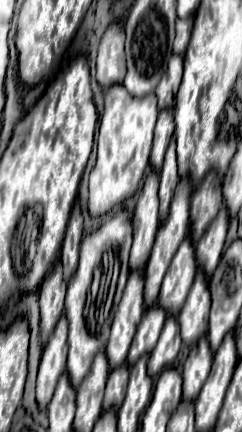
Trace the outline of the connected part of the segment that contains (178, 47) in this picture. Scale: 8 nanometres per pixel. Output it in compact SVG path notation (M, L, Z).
M184 18L184 20L176 20L176 38L174 38L174 54L184 54L186 52L186 46L188 46L188 40L190 40L190 34L192 34L192 24L194 24L194 18Z

